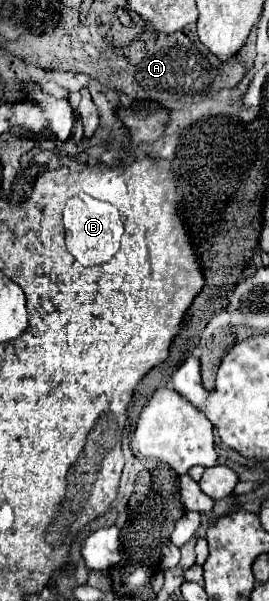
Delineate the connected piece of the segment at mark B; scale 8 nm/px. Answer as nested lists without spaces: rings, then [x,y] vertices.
[[[92,199],[84,205],[66,205],[64,209],[64,227],[66,227],[66,247],[84,267],[106,263],[120,249],[120,237],[124,233],[120,213],[114,205]]]

